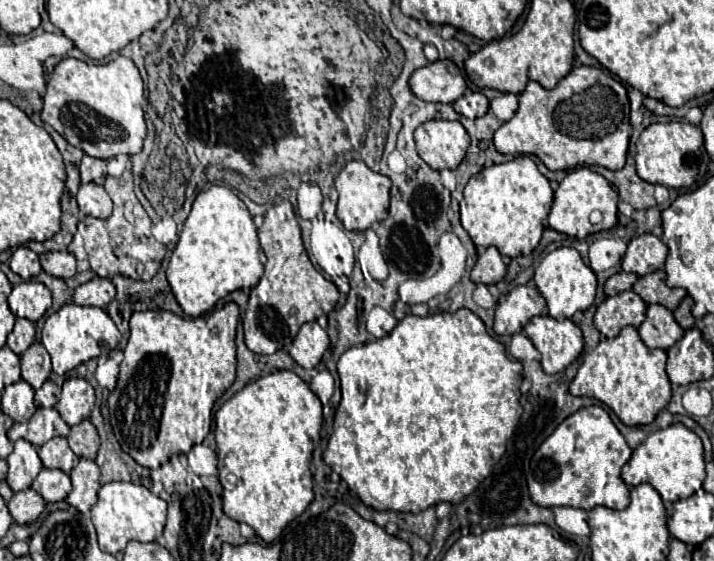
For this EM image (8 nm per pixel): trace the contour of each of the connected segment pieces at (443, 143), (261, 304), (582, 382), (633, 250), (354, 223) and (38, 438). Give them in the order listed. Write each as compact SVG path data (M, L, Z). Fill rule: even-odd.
M431 119L415 129L419 157L435 171L455 169L469 147L469 135L459 121Z
M283 199L269 207L265 221L259 227L259 241L267 255L265 273L261 281L253 287L249 297L249 307L243 317L245 343L251 351L271 355L279 349L289 349L303 323L315 321L335 309L339 291L325 279L309 261L301 239L301 227L297 223L293 205Z
M625 327L617 337L603 339L589 355L585 355L569 385L569 393L593 397L605 403L625 425L647 425L671 401L671 385L665 373L665 363L665 349L649 349L635 327Z
M639 235L635 239L631 239L627 253L623 257L623 271L625 273L635 273L635 275L647 275L653 271L659 271L665 265L669 249L665 247L665 243L651 235Z
M351 161L343 167L343 171L335 179L335 189L339 193L337 201L337 217L349 231L365 231L373 223L381 223L387 217L389 209L389 189L391 179L371 171L363 161Z
M39 407L31 419L23 421L23 423L15 423L7 435L11 441L17 439L27 439L31 441L35 447L41 447L43 443L47 443L49 439L57 437L57 435L67 435L69 433L69 425L61 419L61 415L51 407Z

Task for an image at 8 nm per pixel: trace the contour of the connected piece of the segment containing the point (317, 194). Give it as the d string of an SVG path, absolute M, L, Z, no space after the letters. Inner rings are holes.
M301 183L297 191L297 209L303 219L315 219L321 213L321 189L315 183Z

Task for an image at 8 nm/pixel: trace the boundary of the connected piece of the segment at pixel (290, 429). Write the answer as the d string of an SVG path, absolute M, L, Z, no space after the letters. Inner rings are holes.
M293 371L263 375L257 381L247 383L239 393L225 401L215 413L215 452L219 457L219 481L223 485L225 515L239 523L251 525L265 543L277 539L281 531L313 501L311 455L313 439L319 437L321 423L321 401Z

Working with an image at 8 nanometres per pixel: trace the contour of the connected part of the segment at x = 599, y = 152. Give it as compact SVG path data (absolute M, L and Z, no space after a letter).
M577 65L573 71L563 77L555 89L545 89L537 81L529 81L527 89L519 95L519 109L513 119L505 121L495 131L495 149L499 153L527 153L537 155L549 169L573 169L577 165L601 165L611 171L617 171L625 165L625 155L629 147L629 99L627 89L617 81L609 71L599 67Z

